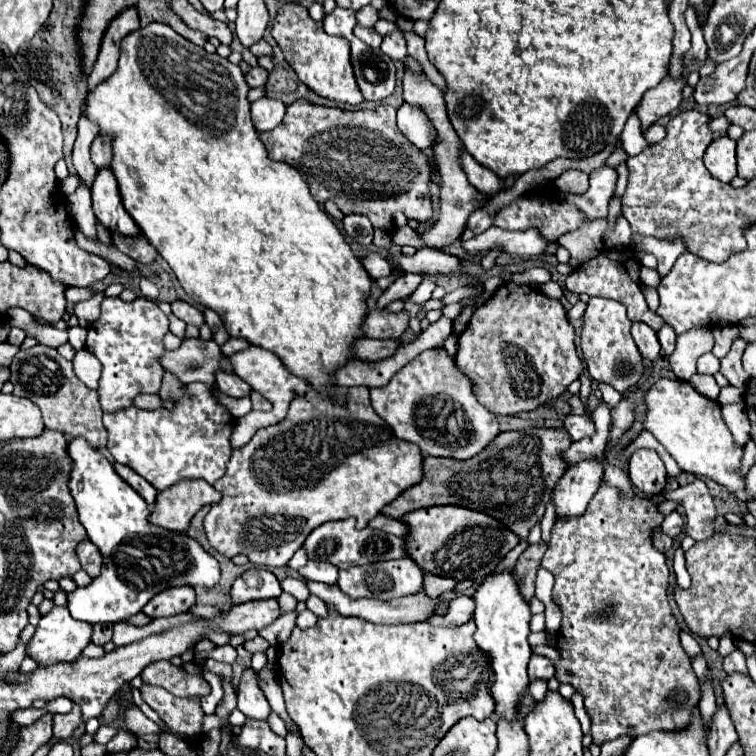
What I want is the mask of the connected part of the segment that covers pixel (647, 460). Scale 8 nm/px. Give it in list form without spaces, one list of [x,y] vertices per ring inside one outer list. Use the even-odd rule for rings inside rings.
[[[638,449],[630,457],[628,473],[630,473],[632,483],[646,495],[660,495],[666,489],[668,475],[656,451]]]

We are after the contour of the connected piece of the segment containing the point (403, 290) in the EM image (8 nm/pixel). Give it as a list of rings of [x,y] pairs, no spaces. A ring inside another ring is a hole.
[[[406,273],[406,275],[402,275],[402,277],[398,277],[398,279],[382,293],[382,297],[376,301],[376,307],[378,307],[378,309],[384,309],[388,303],[392,303],[392,301],[396,301],[396,299],[406,301],[406,299],[414,293],[414,289],[420,285],[422,277],[424,277],[424,275],[418,275],[418,273]]]

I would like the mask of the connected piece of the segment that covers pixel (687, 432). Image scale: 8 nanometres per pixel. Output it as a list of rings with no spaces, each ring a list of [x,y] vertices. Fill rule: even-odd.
[[[662,377],[644,393],[644,405],[644,429],[648,429],[664,445],[682,471],[708,477],[728,487],[740,501],[748,501],[744,479],[738,475],[742,449],[734,445],[732,433],[724,423],[720,405],[716,401],[700,395],[688,381]]]

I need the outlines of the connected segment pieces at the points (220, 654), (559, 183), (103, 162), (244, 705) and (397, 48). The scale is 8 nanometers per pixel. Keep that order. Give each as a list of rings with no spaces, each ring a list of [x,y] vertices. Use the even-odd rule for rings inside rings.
[[[222,645],[222,647],[216,647],[212,653],[210,653],[212,659],[216,661],[224,661],[224,663],[234,663],[236,661],[236,649],[232,645]]]
[[[564,171],[556,181],[556,187],[564,193],[574,193],[574,195],[582,195],[584,191],[588,191],[588,175],[582,171]]]
[[[96,137],[92,147],[90,147],[90,155],[92,155],[92,163],[102,169],[102,167],[110,167],[110,159],[112,159],[112,149],[110,149],[110,139],[108,137]]]
[[[252,667],[244,669],[238,683],[238,709],[252,719],[268,719],[270,715],[270,705],[258,685],[258,673]]]
[[[400,31],[388,33],[382,41],[382,51],[386,55],[390,55],[390,59],[394,59],[394,61],[402,61],[406,57],[406,41],[404,41],[402,33]]]

